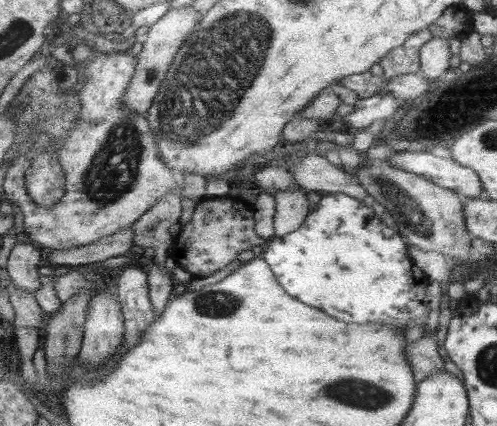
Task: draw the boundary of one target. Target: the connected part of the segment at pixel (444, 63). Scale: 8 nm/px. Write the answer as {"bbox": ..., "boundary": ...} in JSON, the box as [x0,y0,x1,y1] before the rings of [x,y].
{"bbox":[419,36,451,80],"boundary":[[[438,36],[426,41],[419,54],[420,72],[429,80],[435,80],[450,67],[451,52],[448,40]]]}

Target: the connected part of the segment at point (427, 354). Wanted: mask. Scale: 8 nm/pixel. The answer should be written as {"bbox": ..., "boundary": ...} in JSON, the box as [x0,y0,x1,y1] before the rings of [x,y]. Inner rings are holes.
{"bbox":[405,331,444,381],"boundary":[[[436,331],[424,335],[422,339],[418,340],[416,344],[408,344],[405,348],[405,355],[409,362],[412,376],[418,381],[432,377],[444,369],[444,363],[438,351],[438,344],[436,343]]]}

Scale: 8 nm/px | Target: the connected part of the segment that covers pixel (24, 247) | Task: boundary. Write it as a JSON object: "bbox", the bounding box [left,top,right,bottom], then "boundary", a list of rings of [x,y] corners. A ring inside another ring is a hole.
{"bbox":[8,238,44,294],"boundary":[[[31,238],[20,242],[17,240],[16,246],[9,257],[8,267],[10,276],[18,288],[25,288],[32,294],[38,294],[43,288],[43,277],[40,276],[40,267],[44,266],[42,262],[41,247]]]}

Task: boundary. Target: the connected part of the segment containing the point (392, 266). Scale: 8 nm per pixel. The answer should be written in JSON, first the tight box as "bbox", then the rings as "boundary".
{"bbox":[263,192,431,330],"boundary":[[[334,192],[322,194],[318,205],[307,214],[300,228],[290,235],[275,236],[266,242],[263,259],[276,277],[278,284],[296,300],[318,308],[344,322],[384,322],[406,328],[410,318],[422,324],[424,330],[428,316],[427,286],[431,280],[406,256],[406,244],[392,228],[388,228],[373,210],[351,196]]]}

